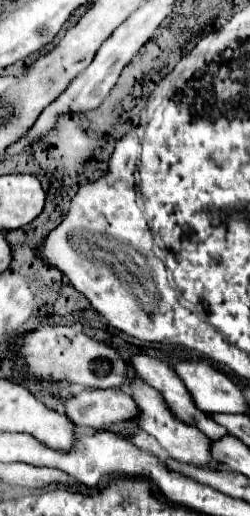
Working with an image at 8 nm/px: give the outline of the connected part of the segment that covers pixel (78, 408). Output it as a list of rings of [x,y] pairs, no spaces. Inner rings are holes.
[[[85,389],[65,399],[63,407],[75,425],[91,425],[95,429],[107,429],[115,421],[137,415],[135,401],[123,389]]]

